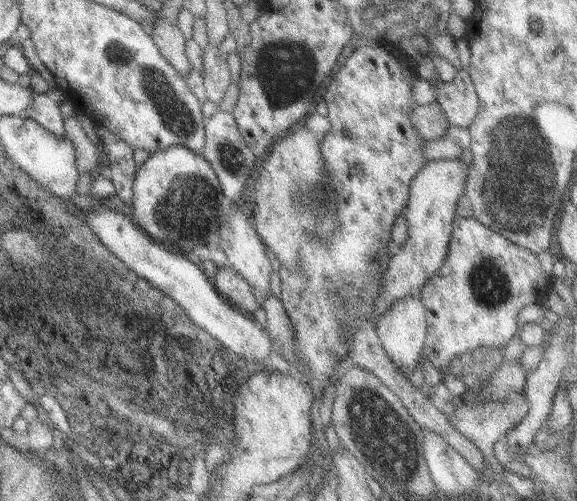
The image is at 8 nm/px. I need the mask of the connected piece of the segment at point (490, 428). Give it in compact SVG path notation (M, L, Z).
M520 389L517 392L510 392L502 401L489 401L485 404L463 403L460 406L454 406L454 411L446 417L458 433L461 433L478 448L484 459L490 459L494 443L505 437L505 433L510 431L520 421L521 417L524 417L527 409L526 398Z

